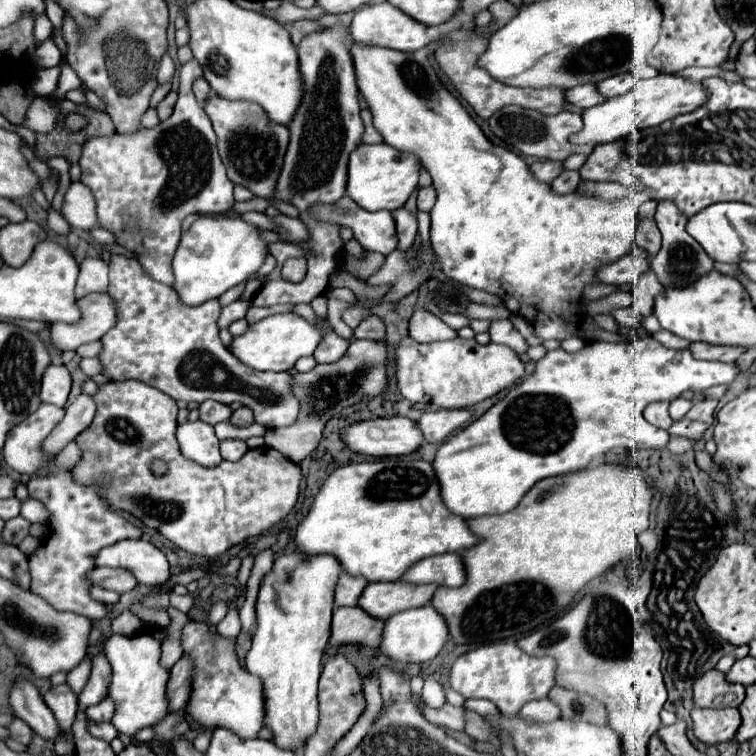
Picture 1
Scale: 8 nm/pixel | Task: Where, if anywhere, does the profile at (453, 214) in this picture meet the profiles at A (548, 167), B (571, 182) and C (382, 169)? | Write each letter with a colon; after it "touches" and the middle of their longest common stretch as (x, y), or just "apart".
A: touches (535, 177)
B: touches (559, 194)
C: touches (406, 151)

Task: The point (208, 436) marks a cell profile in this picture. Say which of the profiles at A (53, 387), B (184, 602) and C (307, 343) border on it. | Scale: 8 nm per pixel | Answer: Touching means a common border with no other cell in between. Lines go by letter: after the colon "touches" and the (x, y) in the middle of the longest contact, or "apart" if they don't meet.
A: apart
B: apart
C: apart

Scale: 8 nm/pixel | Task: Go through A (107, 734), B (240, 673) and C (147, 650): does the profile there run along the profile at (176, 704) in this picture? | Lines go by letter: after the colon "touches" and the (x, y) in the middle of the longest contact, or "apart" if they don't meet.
A: apart
B: touches (191, 678)
C: touches (165, 693)

